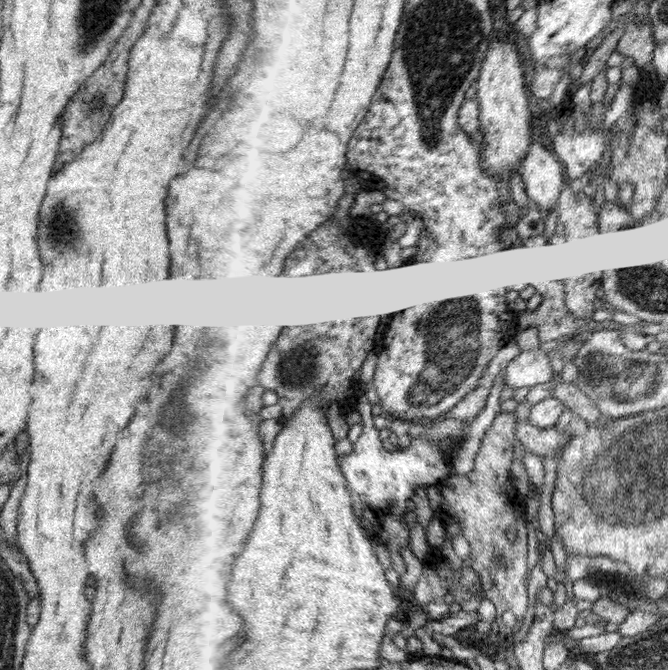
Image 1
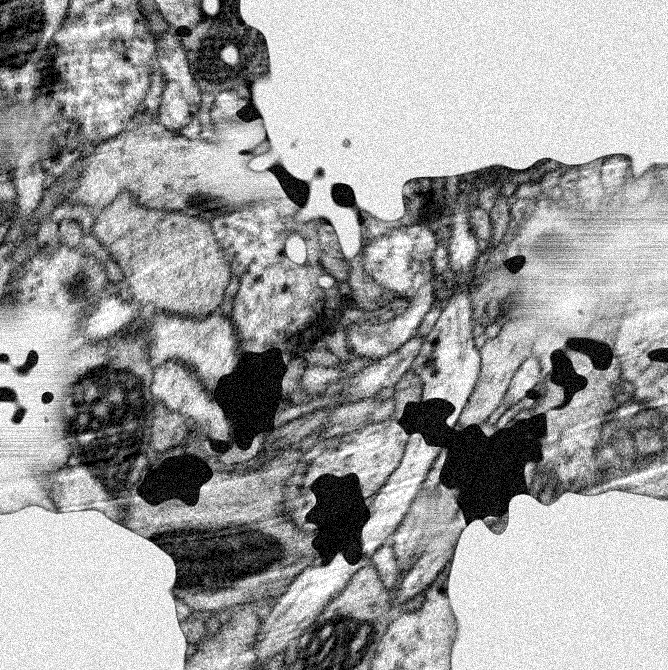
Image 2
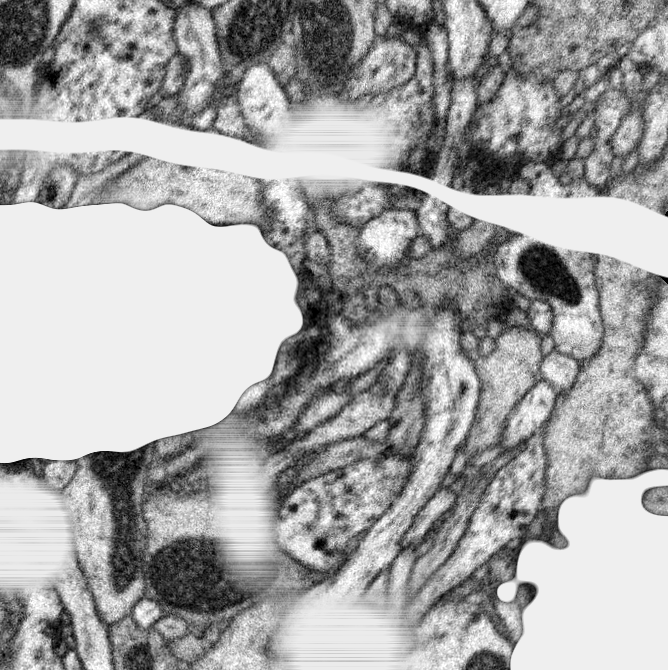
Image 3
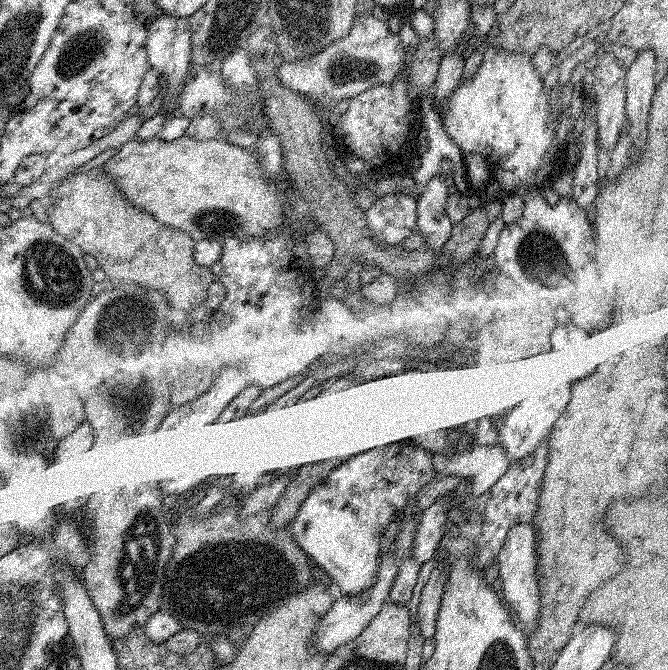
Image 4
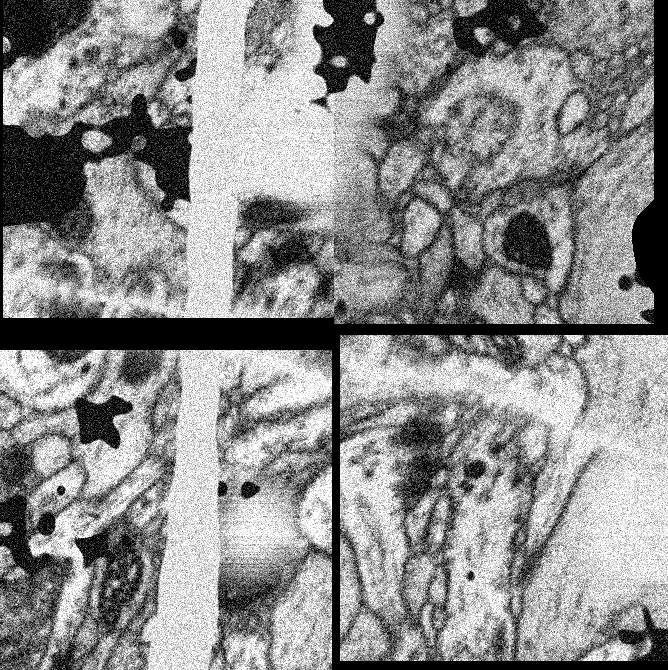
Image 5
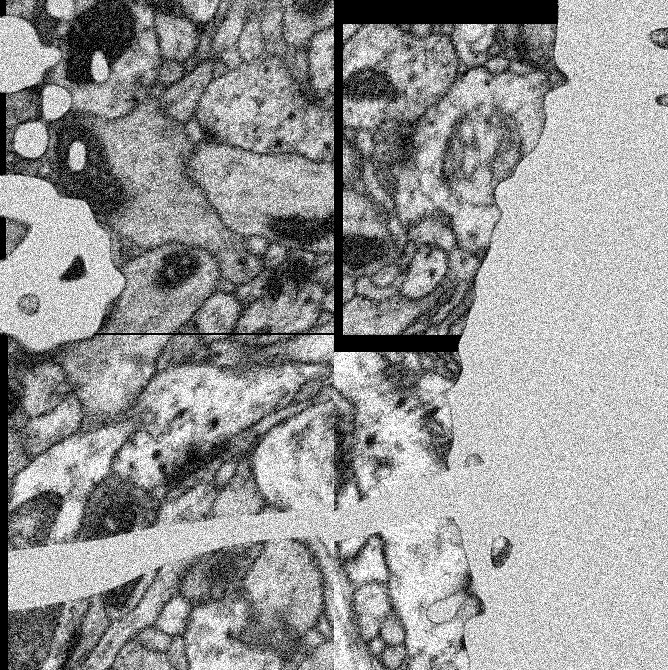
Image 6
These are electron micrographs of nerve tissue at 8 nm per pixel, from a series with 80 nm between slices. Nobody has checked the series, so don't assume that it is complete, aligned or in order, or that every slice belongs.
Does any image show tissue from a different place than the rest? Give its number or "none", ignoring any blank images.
1

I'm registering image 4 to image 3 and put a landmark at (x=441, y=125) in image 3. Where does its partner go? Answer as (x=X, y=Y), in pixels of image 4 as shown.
(x=428, y=117)

